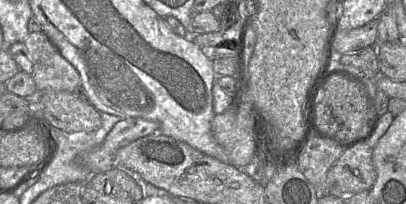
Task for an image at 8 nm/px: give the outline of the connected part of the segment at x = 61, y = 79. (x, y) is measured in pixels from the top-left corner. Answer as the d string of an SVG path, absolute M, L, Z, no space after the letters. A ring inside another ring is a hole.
M43 32L29 33L24 40L33 64L32 77L40 92L81 89L80 75Z

